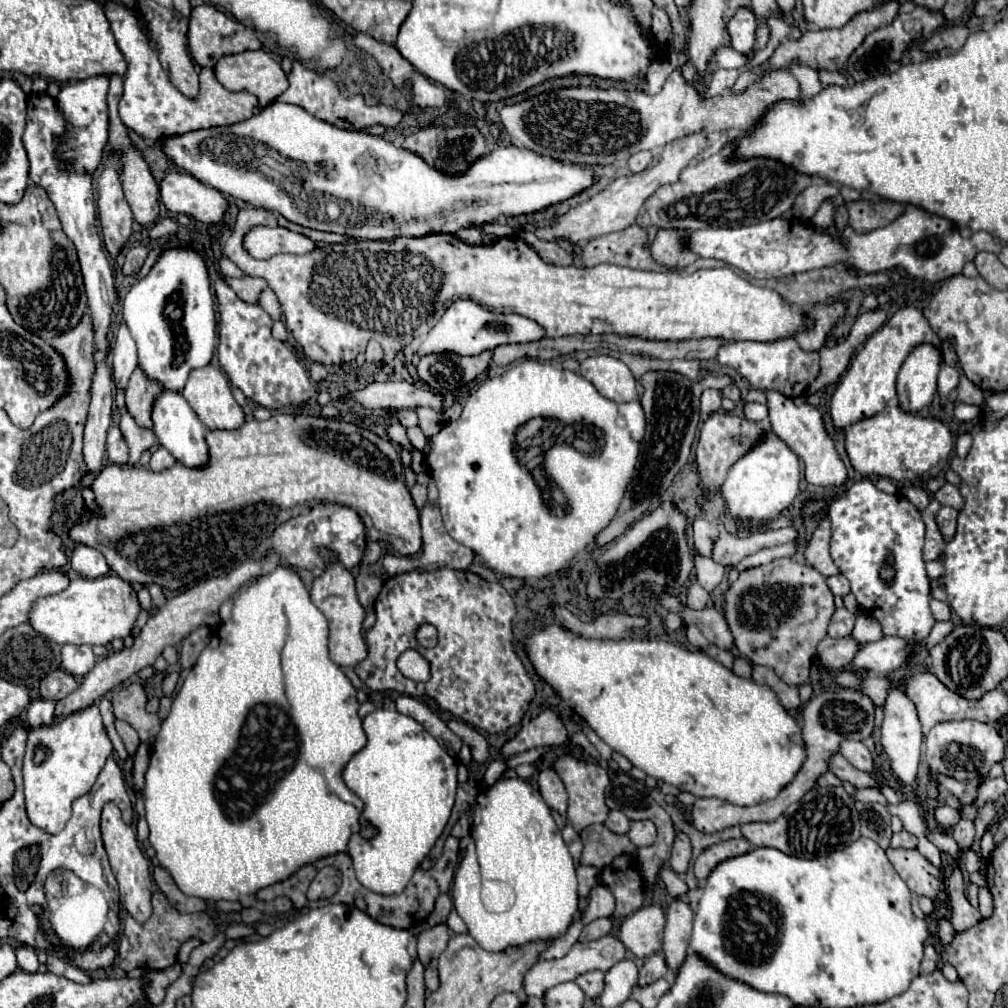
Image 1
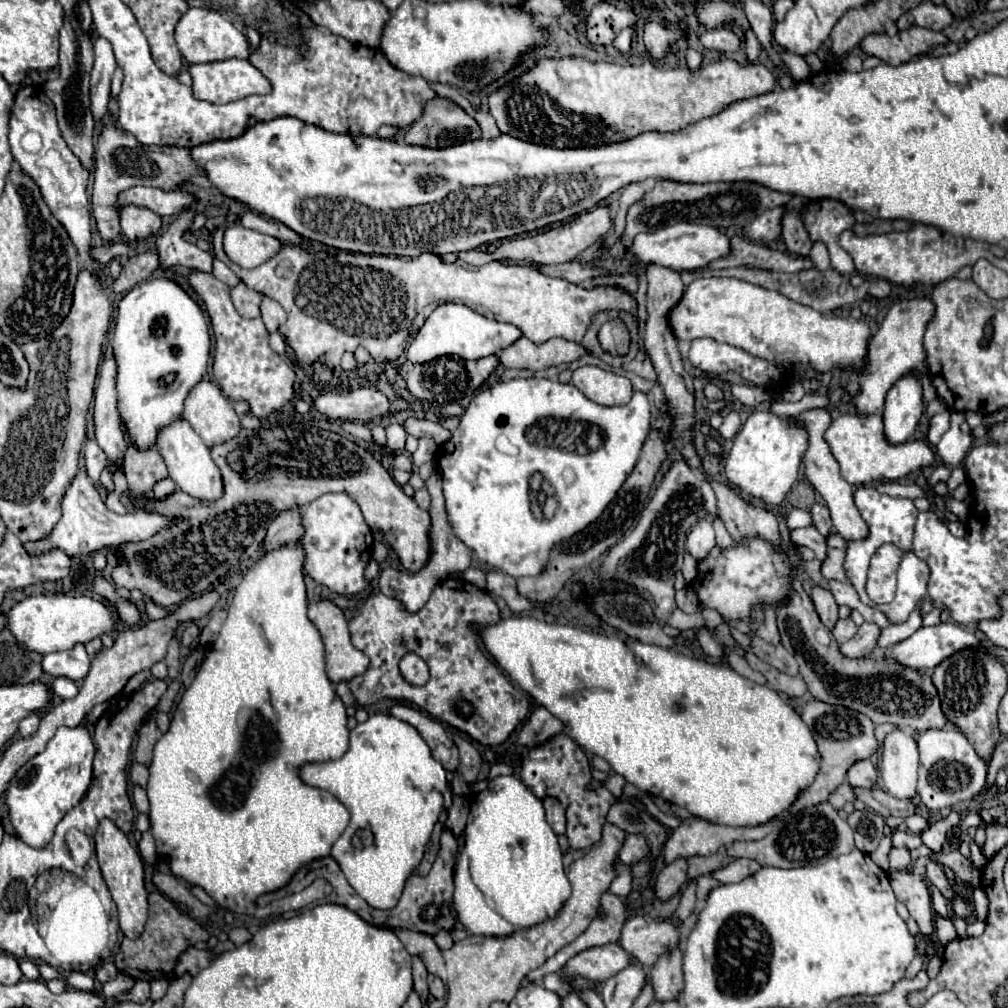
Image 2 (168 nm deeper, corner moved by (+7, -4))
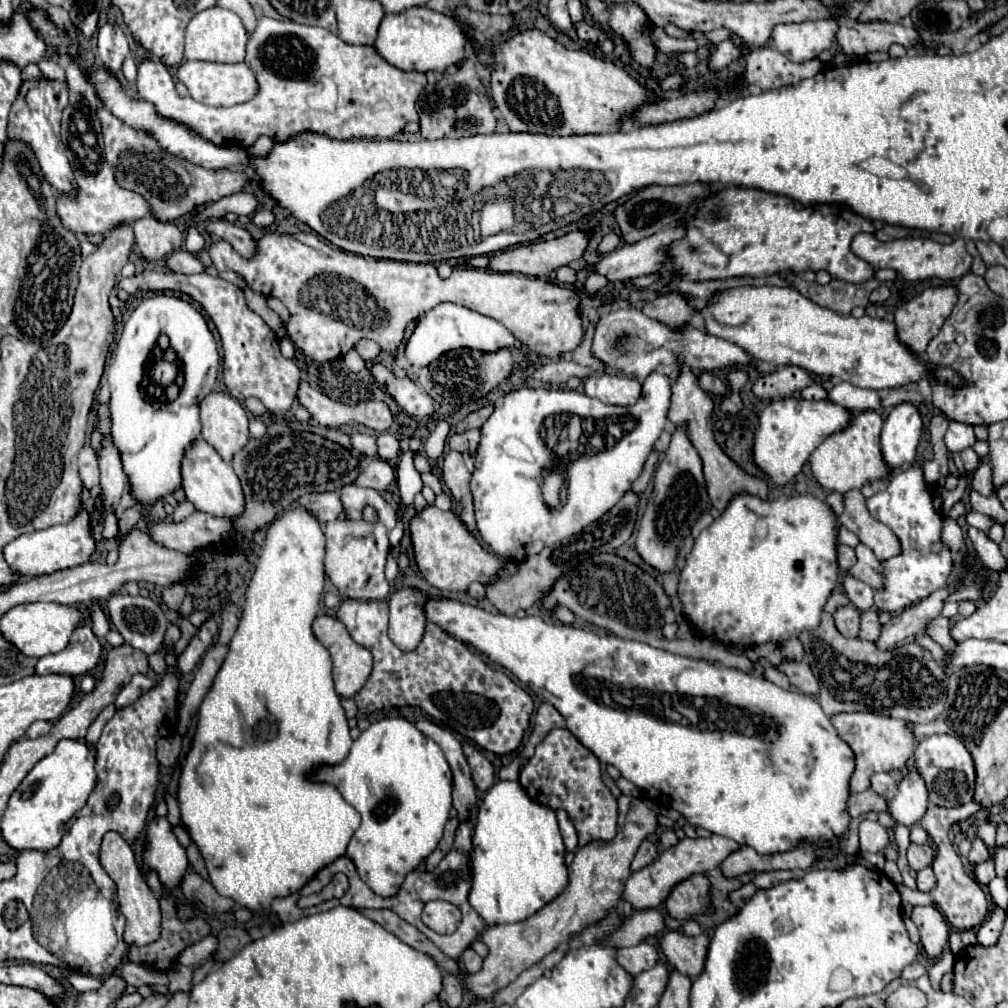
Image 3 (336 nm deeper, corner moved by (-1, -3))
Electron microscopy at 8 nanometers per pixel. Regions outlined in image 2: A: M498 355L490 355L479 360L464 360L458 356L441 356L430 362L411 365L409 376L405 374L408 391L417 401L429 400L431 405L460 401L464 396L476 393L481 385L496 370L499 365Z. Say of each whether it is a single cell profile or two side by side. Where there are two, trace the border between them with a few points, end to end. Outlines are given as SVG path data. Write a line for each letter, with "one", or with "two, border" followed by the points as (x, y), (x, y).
A: one

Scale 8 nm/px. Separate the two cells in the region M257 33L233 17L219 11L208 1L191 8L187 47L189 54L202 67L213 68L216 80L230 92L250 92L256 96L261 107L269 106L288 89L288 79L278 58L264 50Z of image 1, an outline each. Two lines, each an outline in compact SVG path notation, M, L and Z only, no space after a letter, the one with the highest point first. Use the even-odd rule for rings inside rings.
M208 1L201 6L191 8L187 31L187 47L193 61L199 66L213 68L222 56L261 50L261 39L257 38L256 35L255 30L219 11Z
M264 50L239 52L222 56L213 67L216 80L230 90L230 92L250 92L256 96L261 107L269 106L276 101L276 98L288 89L288 79L279 63L278 58L270 52Z

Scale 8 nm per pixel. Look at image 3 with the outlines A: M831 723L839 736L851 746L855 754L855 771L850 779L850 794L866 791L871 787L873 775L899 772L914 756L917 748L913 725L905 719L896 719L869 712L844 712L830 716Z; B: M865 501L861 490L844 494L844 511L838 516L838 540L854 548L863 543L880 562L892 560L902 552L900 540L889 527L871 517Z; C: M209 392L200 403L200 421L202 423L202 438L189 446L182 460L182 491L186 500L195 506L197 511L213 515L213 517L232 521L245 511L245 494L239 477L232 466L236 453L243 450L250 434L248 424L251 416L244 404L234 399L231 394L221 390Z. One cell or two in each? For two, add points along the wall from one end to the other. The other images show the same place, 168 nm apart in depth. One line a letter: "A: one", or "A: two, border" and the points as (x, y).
A: one
B: two, border (840, 526), (847, 528), (860, 542)
C: two, border (202, 437), (225, 461), (231, 464)

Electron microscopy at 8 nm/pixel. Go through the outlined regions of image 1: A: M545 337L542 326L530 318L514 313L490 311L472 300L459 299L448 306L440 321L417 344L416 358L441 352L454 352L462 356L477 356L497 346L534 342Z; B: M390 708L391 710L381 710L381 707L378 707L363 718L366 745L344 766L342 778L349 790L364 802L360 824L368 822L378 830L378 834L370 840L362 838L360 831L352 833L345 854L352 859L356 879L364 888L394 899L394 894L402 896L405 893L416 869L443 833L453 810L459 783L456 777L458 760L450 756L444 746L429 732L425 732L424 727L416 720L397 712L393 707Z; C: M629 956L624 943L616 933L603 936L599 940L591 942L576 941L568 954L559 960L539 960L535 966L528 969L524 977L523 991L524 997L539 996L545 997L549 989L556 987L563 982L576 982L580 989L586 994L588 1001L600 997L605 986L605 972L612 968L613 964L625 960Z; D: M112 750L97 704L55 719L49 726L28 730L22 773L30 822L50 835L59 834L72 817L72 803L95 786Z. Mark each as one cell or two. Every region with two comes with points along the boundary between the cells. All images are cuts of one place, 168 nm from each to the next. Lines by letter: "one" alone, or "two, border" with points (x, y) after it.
A: one
B: one
C: two, border (604, 973), (593, 969), (581, 973), (572, 980)
D: one

